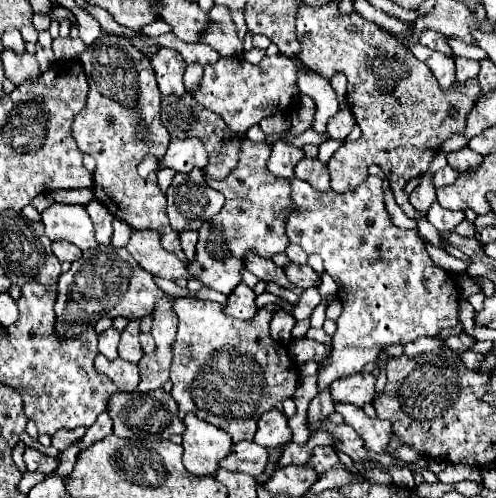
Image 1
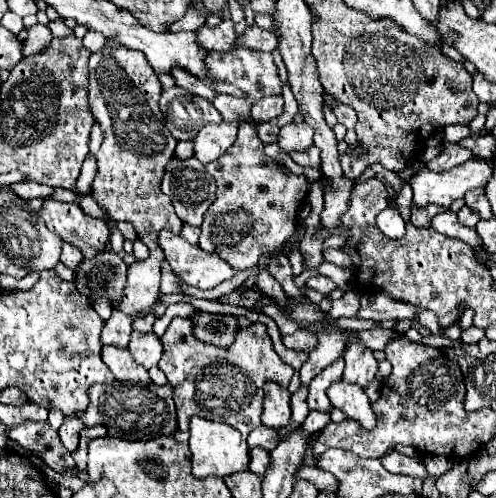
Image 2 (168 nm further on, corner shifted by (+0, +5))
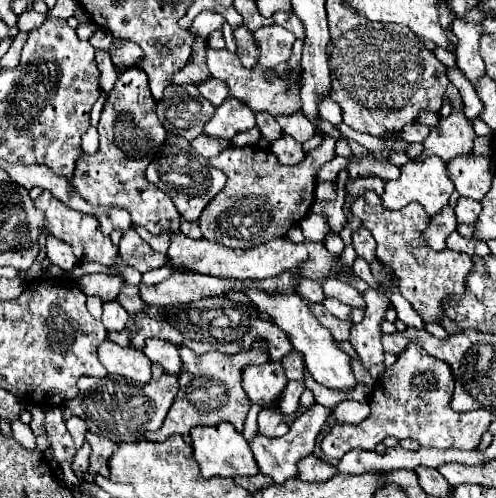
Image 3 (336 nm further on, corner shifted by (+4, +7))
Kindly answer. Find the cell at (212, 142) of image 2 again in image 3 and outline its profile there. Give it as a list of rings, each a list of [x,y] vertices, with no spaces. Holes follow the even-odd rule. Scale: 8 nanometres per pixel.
[[[228,98],[216,108],[216,114],[204,126],[204,132],[214,138],[232,140],[236,134],[250,130],[254,126],[256,126],[256,120],[254,120],[252,108],[242,104],[242,100]]]

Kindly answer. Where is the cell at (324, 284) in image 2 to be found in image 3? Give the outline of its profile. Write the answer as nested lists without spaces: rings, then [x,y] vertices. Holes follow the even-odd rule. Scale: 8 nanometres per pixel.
[[[324,280],[322,282],[322,288],[324,288],[324,294],[326,296],[336,298],[336,300],[348,304],[350,308],[362,308],[362,310],[366,308],[366,302],[364,302],[362,294],[354,286],[346,284],[342,280]]]

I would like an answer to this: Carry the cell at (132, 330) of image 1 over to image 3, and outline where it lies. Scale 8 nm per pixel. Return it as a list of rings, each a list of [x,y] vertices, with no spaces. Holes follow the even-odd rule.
[[[150,338],[146,340],[146,346],[142,352],[150,358],[150,362],[160,362],[164,372],[170,372],[176,376],[182,372],[182,360],[178,356],[178,346],[170,344],[168,340]]]

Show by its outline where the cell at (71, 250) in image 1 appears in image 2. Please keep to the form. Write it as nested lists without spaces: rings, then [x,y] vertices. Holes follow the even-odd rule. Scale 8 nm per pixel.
[[[64,242],[60,262],[62,262],[62,264],[66,264],[68,268],[72,268],[72,270],[74,270],[74,268],[82,262],[82,252],[80,252],[76,246],[70,246],[68,242]]]

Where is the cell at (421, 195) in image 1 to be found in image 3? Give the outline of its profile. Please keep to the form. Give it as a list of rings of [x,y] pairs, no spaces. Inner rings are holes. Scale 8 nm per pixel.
[[[446,206],[440,214],[434,214],[430,218],[430,224],[426,228],[426,242],[432,250],[446,250],[446,236],[456,230],[456,216],[450,206]]]

